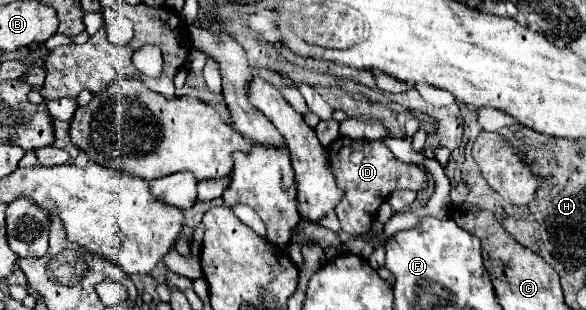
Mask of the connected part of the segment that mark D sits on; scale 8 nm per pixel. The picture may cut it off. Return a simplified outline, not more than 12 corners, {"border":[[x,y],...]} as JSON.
{"border":[[337,138],[329,156],[353,236],[371,230],[391,192],[419,192],[427,174],[381,140]]}

